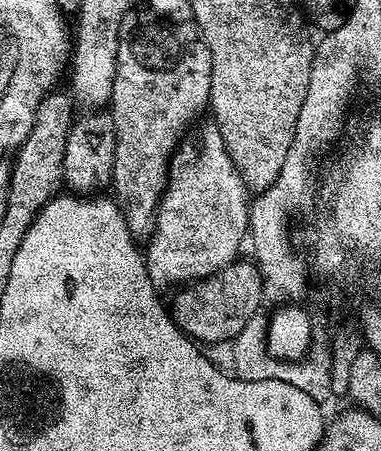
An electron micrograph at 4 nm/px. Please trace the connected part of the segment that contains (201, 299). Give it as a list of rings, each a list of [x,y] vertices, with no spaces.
[[[238,259],[220,269],[215,275],[204,277],[196,283],[186,284],[174,293],[177,294],[173,297],[173,305],[171,301],[173,322],[188,337],[208,346],[207,344],[217,345],[220,341],[232,342],[233,338],[243,331],[251,317],[262,308],[264,283],[260,271],[252,260]]]

